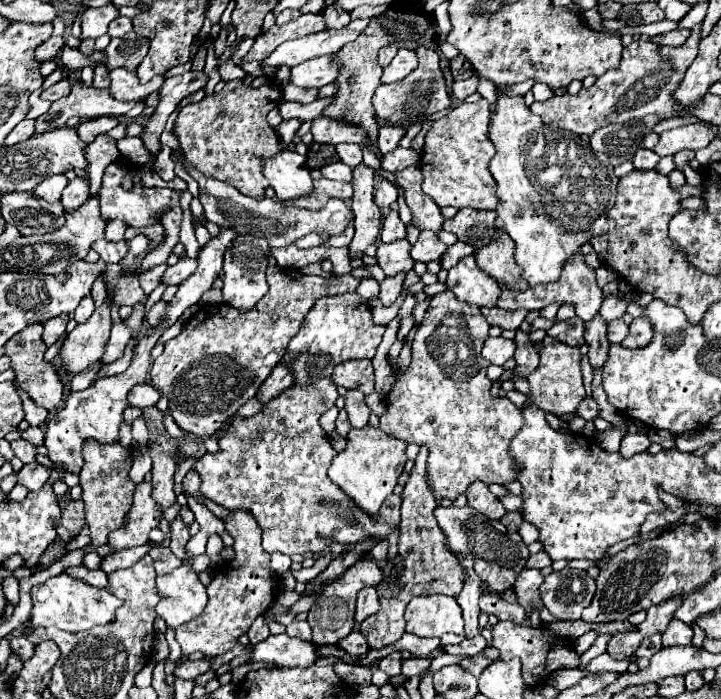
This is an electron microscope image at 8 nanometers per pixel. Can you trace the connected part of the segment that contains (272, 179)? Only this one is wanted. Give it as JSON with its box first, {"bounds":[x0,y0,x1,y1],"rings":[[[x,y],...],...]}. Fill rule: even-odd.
{"bounds":[263,149,313,201],"rings":[[[285,149],[269,159],[263,159],[263,175],[281,201],[309,195],[313,189],[313,179],[305,165],[305,157],[297,151]]]}

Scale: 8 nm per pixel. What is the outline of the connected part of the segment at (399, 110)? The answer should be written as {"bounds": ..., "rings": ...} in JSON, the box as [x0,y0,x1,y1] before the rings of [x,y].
{"bounds":[373,47,451,127],"rings":[[[417,47],[415,53],[419,59],[419,67],[413,73],[409,73],[405,79],[397,81],[393,85],[379,85],[373,95],[373,107],[375,107],[377,115],[393,121],[395,125],[403,125],[403,127],[409,127],[411,123],[423,119],[429,113],[451,107],[447,85],[445,85],[443,73],[439,69],[439,55],[433,49],[425,49],[425,47]]]}

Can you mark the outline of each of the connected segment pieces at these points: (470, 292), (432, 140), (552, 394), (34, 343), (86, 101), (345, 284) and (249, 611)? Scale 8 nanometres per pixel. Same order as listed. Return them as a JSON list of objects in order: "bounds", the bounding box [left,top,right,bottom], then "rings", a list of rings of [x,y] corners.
[{"bounds":[447,255,501,307],"rings":[[[473,255],[461,259],[461,263],[449,269],[447,287],[457,295],[459,301],[477,307],[495,307],[501,293],[497,281],[479,269]]]},{"bounds":[421,99,497,209],"rings":[[[479,99],[477,103],[461,103],[451,109],[443,119],[433,121],[427,131],[423,153],[421,153],[421,171],[423,171],[423,191],[439,207],[473,207],[473,209],[495,209],[497,197],[493,177],[489,175],[489,159],[493,157],[493,143],[487,137],[489,125],[489,103]]]},{"bounds":[529,337,585,415],"rings":[[[553,337],[543,339],[543,351],[539,351],[541,363],[539,367],[529,375],[529,387],[533,395],[533,403],[541,407],[547,413],[565,415],[575,413],[579,403],[585,399],[583,379],[581,379],[581,353],[577,347],[565,347],[563,343],[557,343]]]},{"bounds":[5,323,63,411],"rings":[[[35,323],[25,327],[25,331],[13,335],[9,343],[5,343],[5,355],[11,359],[11,369],[15,371],[15,383],[43,409],[57,411],[63,405],[63,383],[57,375],[57,365],[43,359],[43,353],[47,351],[43,339],[41,339],[43,325]]]},{"bounds":[37,81,135,133],"rings":[[[75,81],[71,87],[71,93],[65,99],[55,101],[51,109],[37,119],[37,133],[59,129],[73,115],[85,117],[85,119],[95,119],[103,115],[123,119],[123,115],[133,105],[135,103],[117,103],[117,99],[113,99],[107,89],[95,89],[93,85],[87,87],[81,81]]]},{"bounds":[149,265,361,437],"rings":[[[277,265],[267,269],[267,281],[269,281],[269,293],[257,303],[257,307],[253,307],[253,311],[247,311],[245,315],[233,311],[233,307],[229,307],[229,305],[203,305],[201,309],[207,309],[207,311],[195,313],[195,315],[187,321],[187,325],[185,325],[185,329],[181,331],[181,335],[175,337],[175,339],[171,339],[171,341],[167,341],[167,343],[165,343],[165,351],[153,361],[151,373],[149,373],[149,375],[151,375],[151,385],[153,385],[161,395],[165,395],[165,397],[169,399],[169,413],[173,415],[175,423],[177,423],[183,431],[187,431],[187,433],[191,433],[191,435],[197,435],[197,437],[207,437],[207,435],[213,435],[213,433],[217,433],[219,429],[223,429],[223,425],[239,411],[239,407],[245,405],[251,397],[255,397],[255,393],[257,393],[257,389],[261,387],[261,383],[269,377],[269,373],[273,371],[273,367],[281,361],[281,357],[283,357],[285,351],[287,351],[287,343],[297,335],[297,331],[299,331],[299,327],[301,327],[305,315],[311,311],[311,307],[315,305],[315,301],[317,301],[319,297],[325,297],[325,295],[339,295],[339,293],[355,291],[357,285],[361,283],[361,279],[355,279],[351,273],[347,273],[347,275],[333,275],[331,279],[323,279],[323,277],[315,277],[315,275],[305,275],[305,273],[301,273],[299,269],[285,269],[285,267],[277,267]]]},{"bounds":[175,509,277,657],"rings":[[[233,509],[223,519],[223,523],[225,523],[227,533],[235,541],[233,543],[235,559],[231,563],[237,563],[237,565],[227,567],[227,569],[219,571],[217,575],[213,575],[211,585],[207,587],[209,603],[207,603],[205,611],[197,619],[191,619],[191,621],[183,623],[181,627],[177,627],[177,631],[175,631],[177,641],[185,655],[201,651],[209,657],[215,657],[215,655],[221,655],[221,653],[233,649],[237,639],[241,635],[245,635],[249,631],[251,623],[271,607],[271,603],[275,601],[275,595],[277,595],[277,581],[269,569],[269,553],[265,553],[261,547],[261,529],[259,529],[255,517],[251,515],[251,511]]]}]

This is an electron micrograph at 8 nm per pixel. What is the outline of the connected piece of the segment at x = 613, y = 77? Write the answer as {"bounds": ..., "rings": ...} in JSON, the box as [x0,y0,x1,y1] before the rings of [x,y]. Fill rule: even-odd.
{"bounds":[531,23,701,135],"rings":[[[701,23],[691,29],[689,39],[679,47],[661,47],[651,41],[633,41],[629,47],[621,53],[619,67],[603,73],[597,77],[595,85],[589,89],[581,87],[577,95],[553,95],[551,99],[543,103],[533,103],[531,111],[541,115],[545,125],[555,125],[567,131],[573,131],[577,135],[591,135],[599,127],[605,127],[609,123],[629,123],[643,119],[649,113],[655,113],[659,119],[669,119],[677,115],[677,103],[673,99],[673,93],[677,91],[687,67],[697,57],[701,37]]]}

